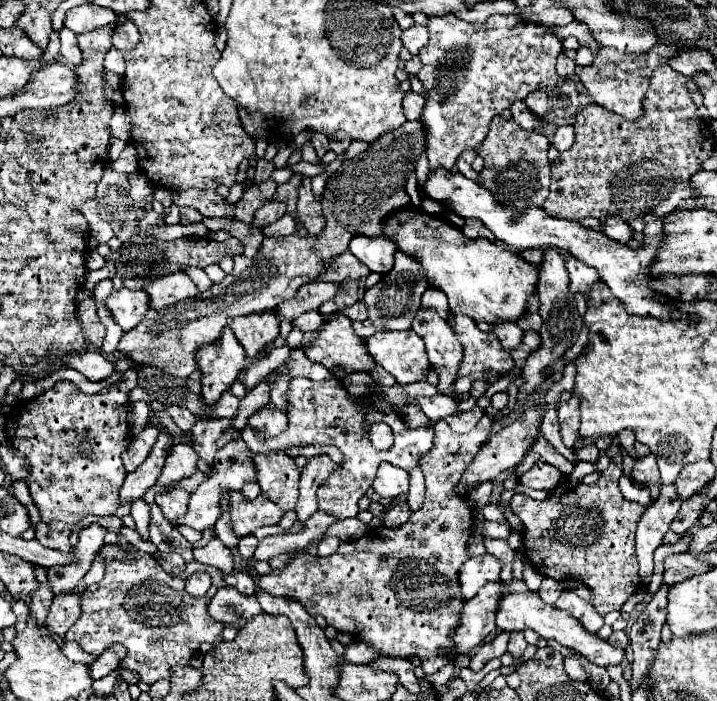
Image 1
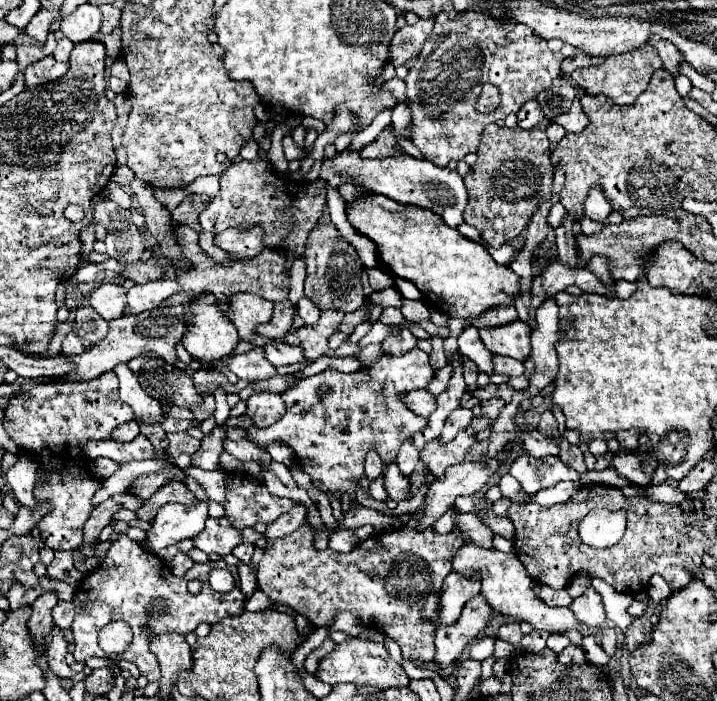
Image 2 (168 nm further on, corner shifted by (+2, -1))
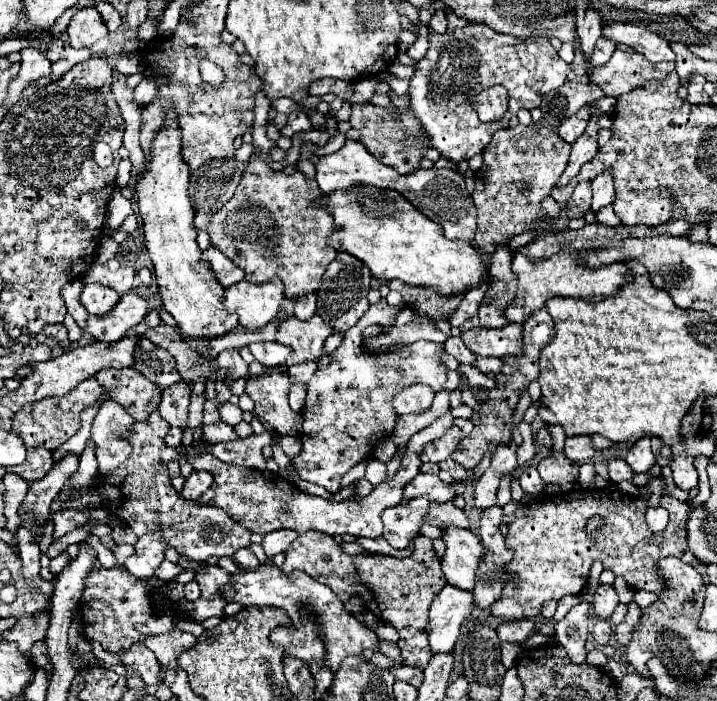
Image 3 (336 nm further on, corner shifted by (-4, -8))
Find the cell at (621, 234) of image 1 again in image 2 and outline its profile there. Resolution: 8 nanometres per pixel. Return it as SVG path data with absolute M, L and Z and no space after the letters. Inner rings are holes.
M592 185L592 189L588 191L588 197L584 201L584 213L592 219L592 221L606 221L606 217L610 215L612 207L608 205L608 199L604 197L604 191L600 189L600 185Z

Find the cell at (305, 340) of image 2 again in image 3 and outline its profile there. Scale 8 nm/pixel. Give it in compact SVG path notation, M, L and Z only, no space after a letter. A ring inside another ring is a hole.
M312 316L312 320L308 322L302 322L298 318L288 318L286 322L282 322L276 342L294 350L290 360L286 360L286 366L306 360L318 360L324 354L324 340L332 332L332 324L322 320L322 316Z

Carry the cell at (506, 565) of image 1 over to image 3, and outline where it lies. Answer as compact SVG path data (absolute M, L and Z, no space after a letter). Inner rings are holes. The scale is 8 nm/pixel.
M452 502L444 504L430 504L430 516L426 520L432 526L458 526L458 528L470 528L468 514L460 508L456 508Z

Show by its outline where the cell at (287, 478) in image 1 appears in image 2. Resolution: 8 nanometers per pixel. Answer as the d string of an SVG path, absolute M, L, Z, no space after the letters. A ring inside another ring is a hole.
M224 439L224 449L228 451L228 453L232 453L236 459L240 459L240 461L252 461L252 459L256 459L256 461L260 461L260 449L258 449L258 445L252 445L252 441L248 441L248 439L242 439L242 441L230 441L230 439Z

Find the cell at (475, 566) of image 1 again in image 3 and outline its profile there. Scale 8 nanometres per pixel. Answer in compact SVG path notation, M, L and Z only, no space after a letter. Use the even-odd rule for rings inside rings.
M450 584L434 598L428 622L428 640L432 652L450 652L460 636L462 624L472 610L472 592L452 588Z

